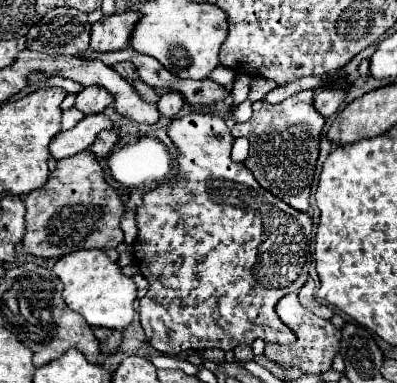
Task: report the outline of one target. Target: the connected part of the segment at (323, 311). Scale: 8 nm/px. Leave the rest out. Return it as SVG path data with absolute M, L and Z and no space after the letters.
M307 281L301 289L299 289L299 301L309 309L309 311L313 311L313 313L317 313L319 317L331 317L333 313L327 309L327 307L323 307L317 299L315 299L315 283L313 281Z

